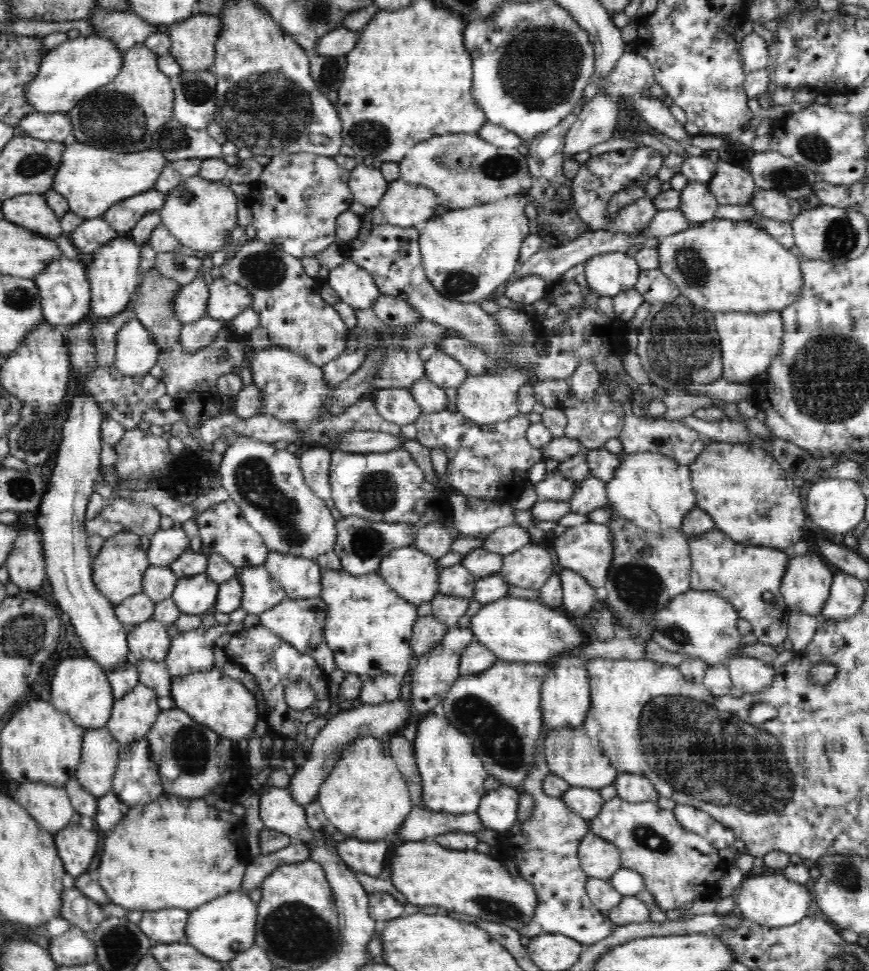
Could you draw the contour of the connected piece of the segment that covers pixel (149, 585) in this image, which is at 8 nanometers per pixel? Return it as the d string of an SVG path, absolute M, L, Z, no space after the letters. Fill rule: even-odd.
M150 565L146 568L145 578L142 579L142 590L155 603L171 598L179 578L167 566Z

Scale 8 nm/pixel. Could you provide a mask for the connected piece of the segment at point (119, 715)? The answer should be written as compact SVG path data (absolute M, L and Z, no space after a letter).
M139 682L120 700L115 700L112 716L105 727L123 746L146 738L161 711L157 698L153 688Z

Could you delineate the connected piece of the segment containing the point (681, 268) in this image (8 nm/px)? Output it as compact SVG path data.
M712 219L698 226L690 226L682 232L660 239L657 246L660 270L686 298L700 310L718 312L746 312L751 315L780 314L786 306L794 304L802 296L801 257L782 246L765 230L752 226L750 221Z

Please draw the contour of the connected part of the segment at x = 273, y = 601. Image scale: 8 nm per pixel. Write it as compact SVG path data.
M265 566L243 567L238 571L242 583L241 607L247 614L262 614L288 598Z

